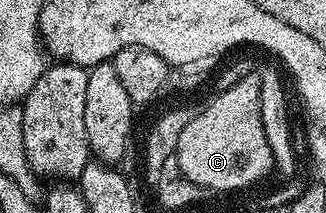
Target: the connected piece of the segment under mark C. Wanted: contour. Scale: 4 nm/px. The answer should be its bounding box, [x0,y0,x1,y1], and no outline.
[175,71,270,188]

